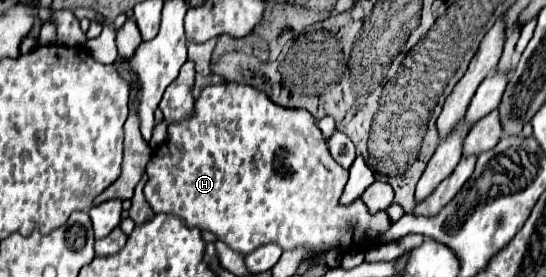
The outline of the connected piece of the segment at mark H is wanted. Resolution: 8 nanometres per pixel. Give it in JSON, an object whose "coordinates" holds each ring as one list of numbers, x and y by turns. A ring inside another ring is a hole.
{"coordinates":[[221,82,221,84,215,84,215,86,207,86,201,96,195,100,195,108,193,108,193,114,187,116,185,120,181,122,173,122,169,124,167,128,167,138,165,142,153,152,149,164,147,164,147,184,145,184,145,200,149,202,149,206,153,208,155,214,173,214,173,216,179,216,183,218,189,226,197,226,201,230,209,230,213,232,219,240,223,240,229,248,241,252,241,254,249,254,253,252,255,248,263,246,263,244,279,244,283,250,293,250,293,248,307,248,309,252,313,252,315,256,321,256,329,250,339,250,341,254,353,254,353,252,359,252,359,250,367,250,369,248,369,240,367,240,367,230,375,228,375,232,385,232,391,222,387,218,387,214,375,214,371,216,367,210,365,210,365,204,361,200,353,202,353,206,339,206,339,196,345,188,345,182,347,182,347,176,349,172,339,166,337,162,333,162,327,146,325,146,325,140,323,140,323,134,321,130,317,128,317,122,313,116,309,116,307,110,291,110,291,108,283,108,283,106,277,106,273,104,263,92,259,92,257,88,253,86,247,86,247,84,239,84,239,82]]}

